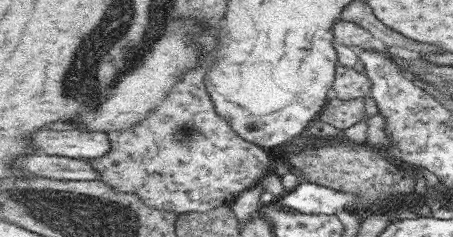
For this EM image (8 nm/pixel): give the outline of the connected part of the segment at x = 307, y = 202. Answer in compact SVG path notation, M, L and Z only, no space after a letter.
M301 179L294 189L285 191L277 198L277 204L301 214L335 214L343 206L351 205L354 194L337 192L326 186Z

